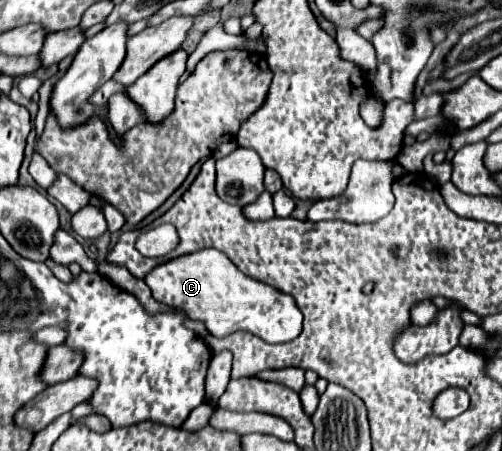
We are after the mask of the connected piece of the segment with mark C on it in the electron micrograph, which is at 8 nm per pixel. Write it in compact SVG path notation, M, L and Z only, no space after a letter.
M199 249L161 263L145 275L145 283L157 301L185 309L191 317L205 321L215 337L229 337L237 329L249 329L267 343L285 343L301 333L303 313L297 303L289 295L241 273L217 249Z

